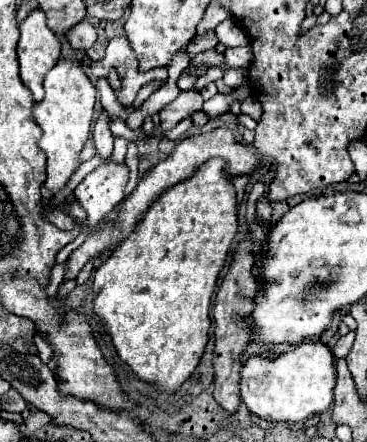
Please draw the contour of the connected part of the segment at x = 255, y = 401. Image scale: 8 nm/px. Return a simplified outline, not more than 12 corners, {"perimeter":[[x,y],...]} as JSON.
{"perimeter":[[305,341],[251,355],[241,399],[263,421],[333,403],[333,353]]}

